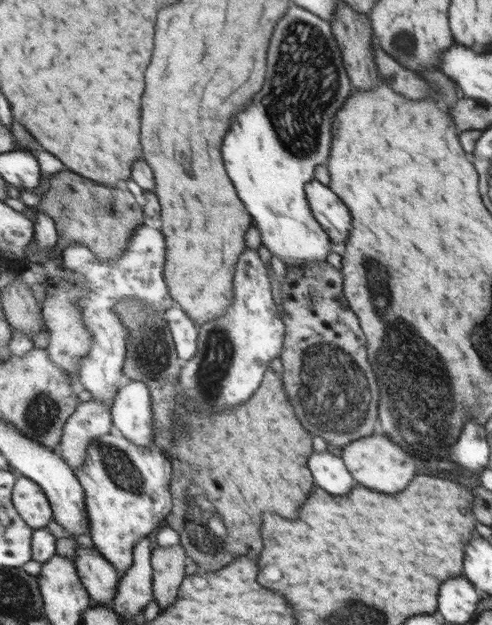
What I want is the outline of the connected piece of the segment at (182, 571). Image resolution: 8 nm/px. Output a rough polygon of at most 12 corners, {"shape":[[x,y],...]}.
{"shape":[[153,548],[156,599],[168,609],[186,577],[186,548]]}

